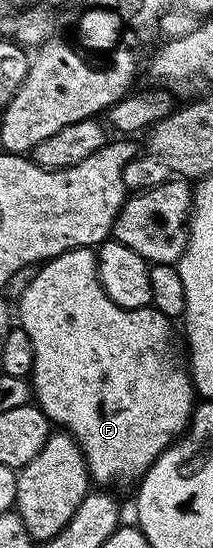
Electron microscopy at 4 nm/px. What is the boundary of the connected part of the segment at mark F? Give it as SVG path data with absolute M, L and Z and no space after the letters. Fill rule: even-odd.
M91 247L70 249L69 252L63 253L59 257L52 257L50 261L40 264L34 270L34 273L36 272L35 278L23 289L23 298L19 301L19 309L17 305L17 321L33 343L33 367L29 380L33 390L34 404L39 406L39 410L47 416L52 426L58 427L62 432L69 433L75 438L87 464L90 480L94 484L95 481L99 484L96 486L111 487L107 485L113 484L114 481L133 480L132 482L134 482L136 479L142 478L143 474L147 472L147 468L174 441L178 441L187 432L187 426L191 423L191 415L195 412L197 394L190 372L185 368L184 362L183 365L179 362L179 357L175 354L174 347L171 346L172 322L164 313L159 313L154 307L145 309L117 307L117 303L113 303L113 299L109 299L101 287L97 263L95 262L96 256L96 250Z

